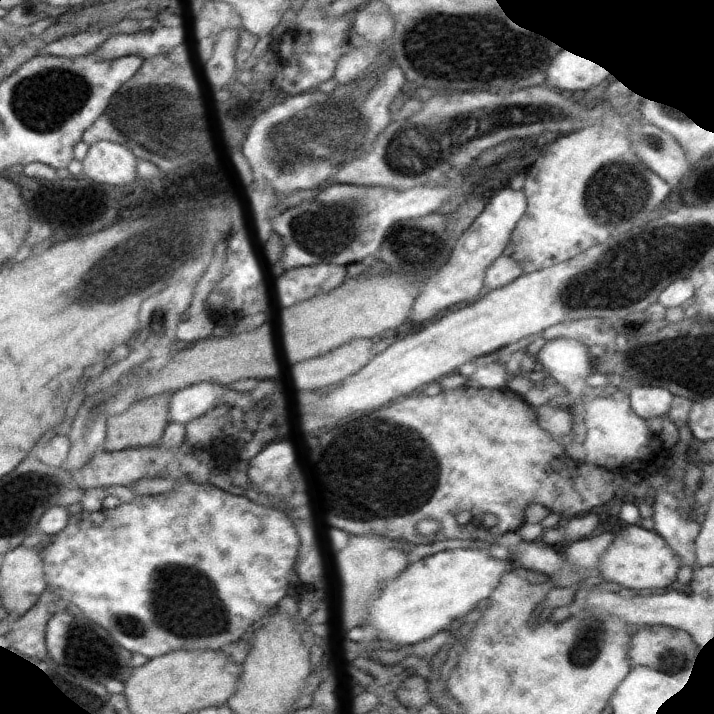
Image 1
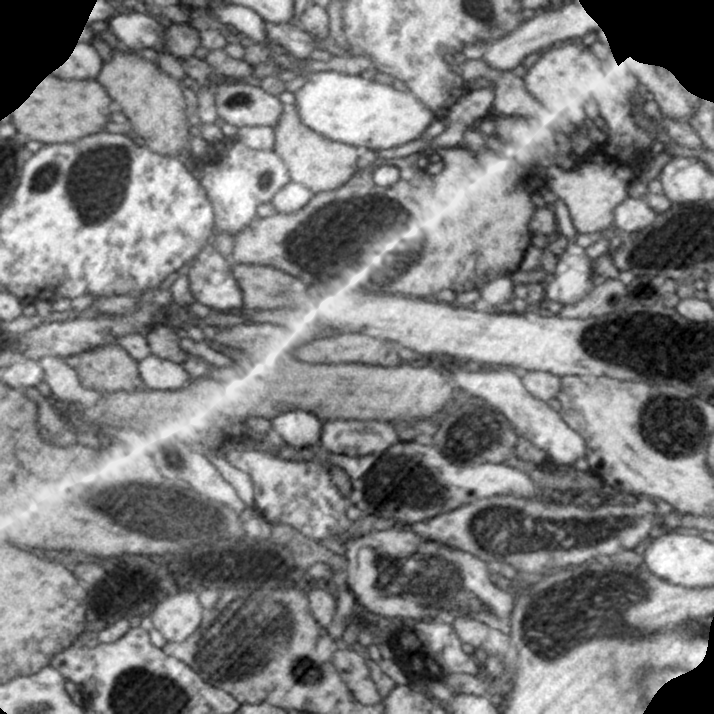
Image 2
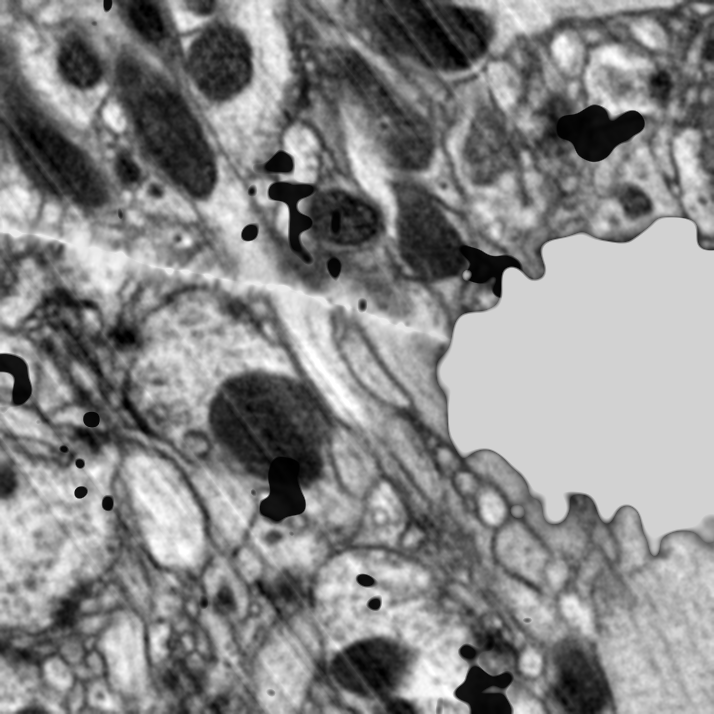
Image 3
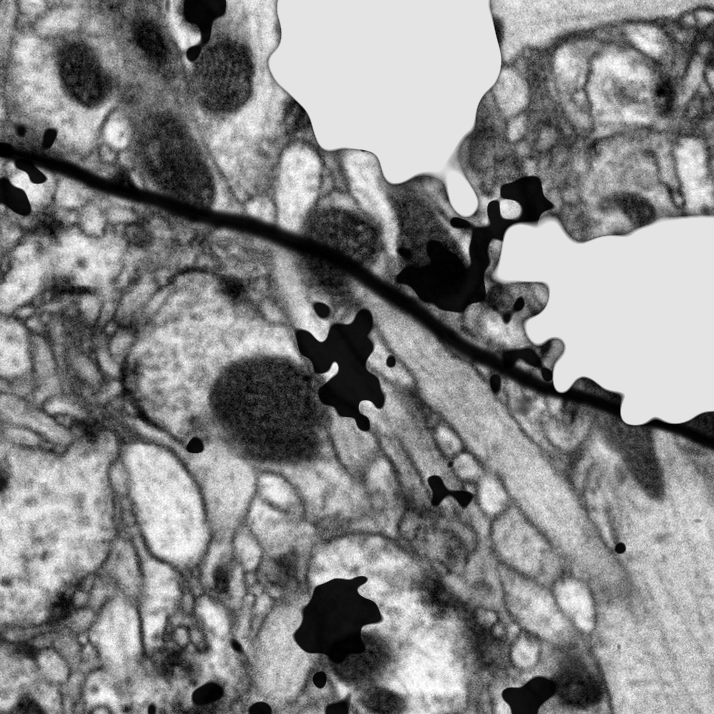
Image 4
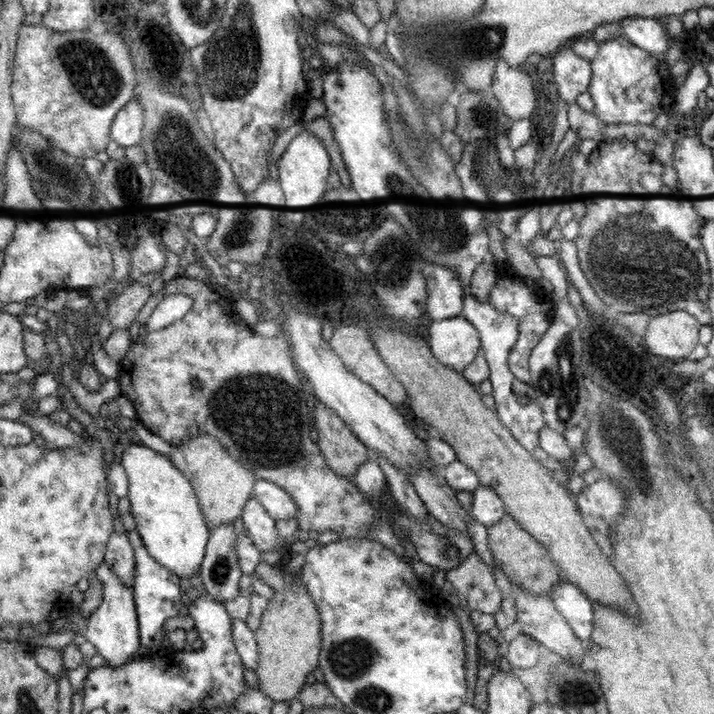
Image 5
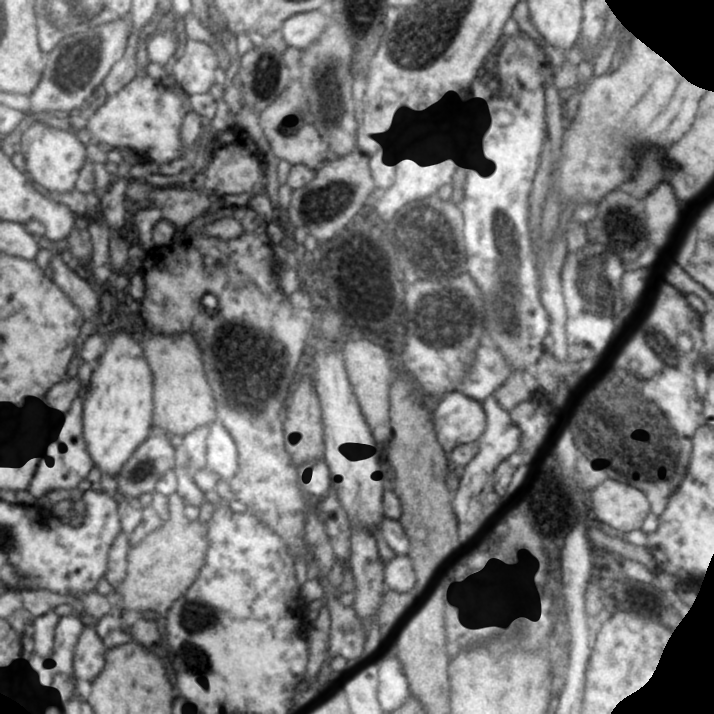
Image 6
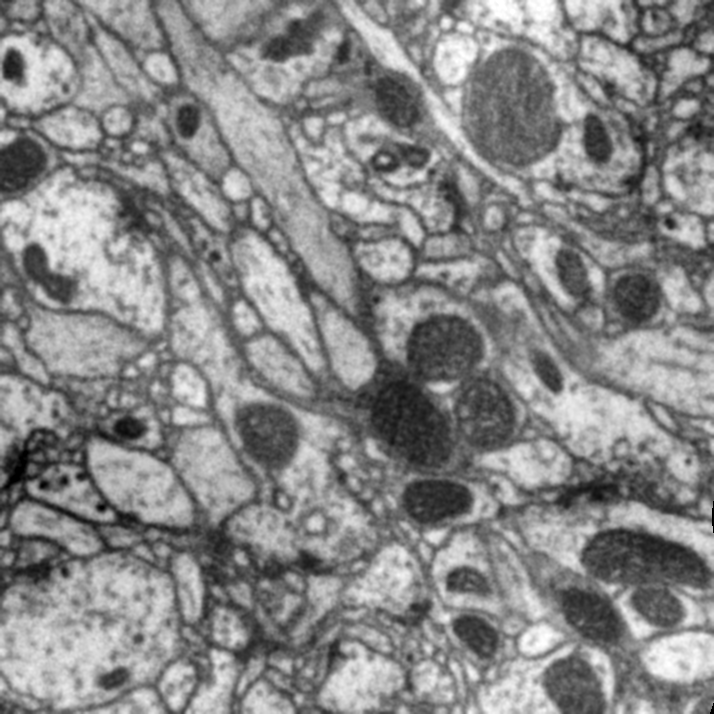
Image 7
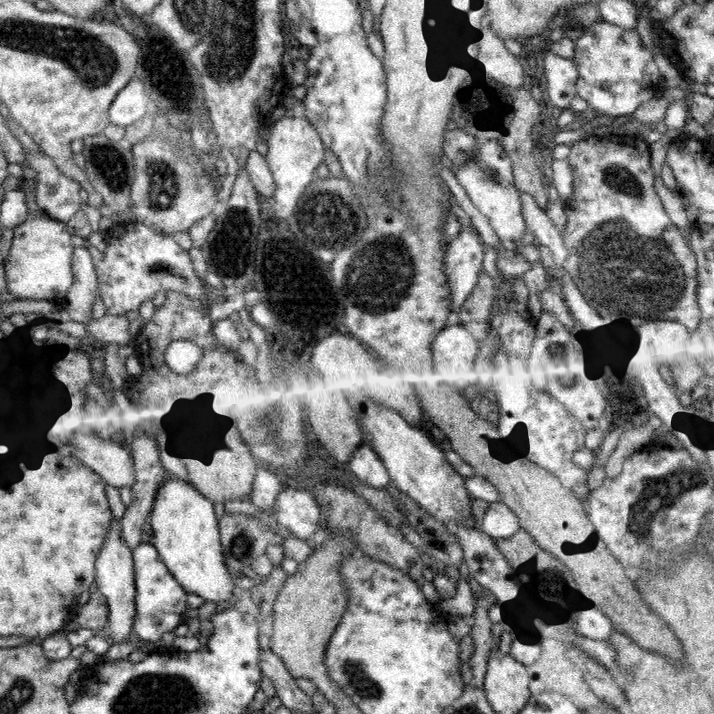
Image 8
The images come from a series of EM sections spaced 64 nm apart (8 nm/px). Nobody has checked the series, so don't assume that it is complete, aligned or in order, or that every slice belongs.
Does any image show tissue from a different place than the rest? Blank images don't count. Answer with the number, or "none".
none

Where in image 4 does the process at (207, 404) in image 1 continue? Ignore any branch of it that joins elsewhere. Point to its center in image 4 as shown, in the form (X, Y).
(489, 491)

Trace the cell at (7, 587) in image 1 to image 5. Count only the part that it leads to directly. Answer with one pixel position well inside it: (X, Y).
(508, 703)

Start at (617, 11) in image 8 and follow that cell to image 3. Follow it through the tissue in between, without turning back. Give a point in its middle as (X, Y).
(648, 32)

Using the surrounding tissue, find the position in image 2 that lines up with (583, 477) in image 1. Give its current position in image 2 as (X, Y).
(548, 163)

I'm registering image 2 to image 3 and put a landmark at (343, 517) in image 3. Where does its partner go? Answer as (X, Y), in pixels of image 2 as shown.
(238, 248)

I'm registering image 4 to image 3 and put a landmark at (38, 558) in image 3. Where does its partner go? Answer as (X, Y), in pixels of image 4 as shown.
(33, 550)

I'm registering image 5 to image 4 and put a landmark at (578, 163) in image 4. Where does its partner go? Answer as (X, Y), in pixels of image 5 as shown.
(583, 167)

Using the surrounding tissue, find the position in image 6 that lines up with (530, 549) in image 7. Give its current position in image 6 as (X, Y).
(361, 101)

